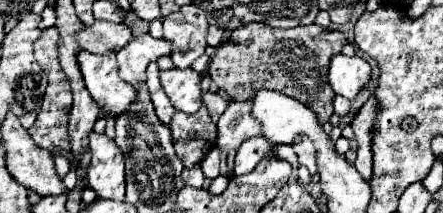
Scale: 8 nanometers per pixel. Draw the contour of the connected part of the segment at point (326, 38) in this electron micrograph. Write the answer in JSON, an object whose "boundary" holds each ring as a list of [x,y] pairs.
{"boundary":[[[248,23],[232,31],[230,39],[216,47],[208,65],[208,75],[234,101],[248,101],[254,89],[272,89],[310,105],[318,113],[318,121],[328,121],[334,113],[334,91],[328,85],[330,57],[340,53],[346,43],[344,33],[324,29],[316,23],[292,29],[274,29],[264,23]]]}

